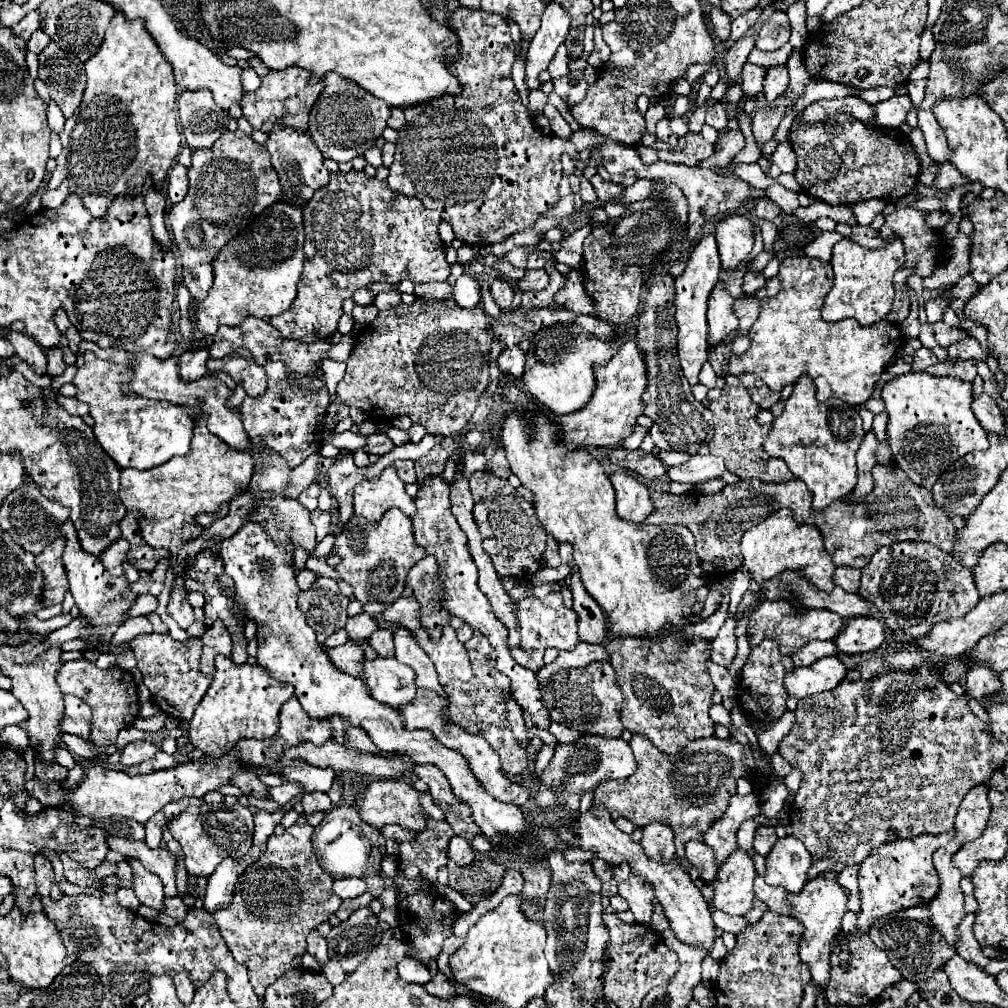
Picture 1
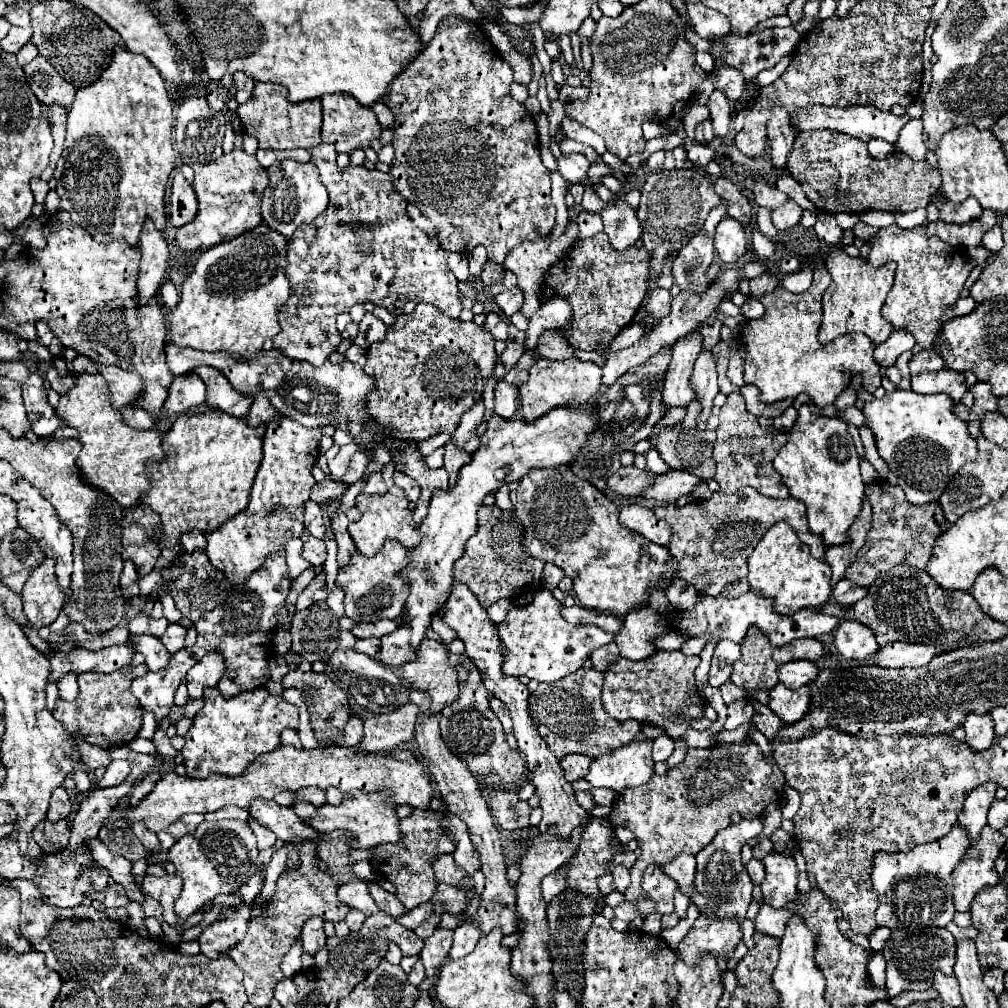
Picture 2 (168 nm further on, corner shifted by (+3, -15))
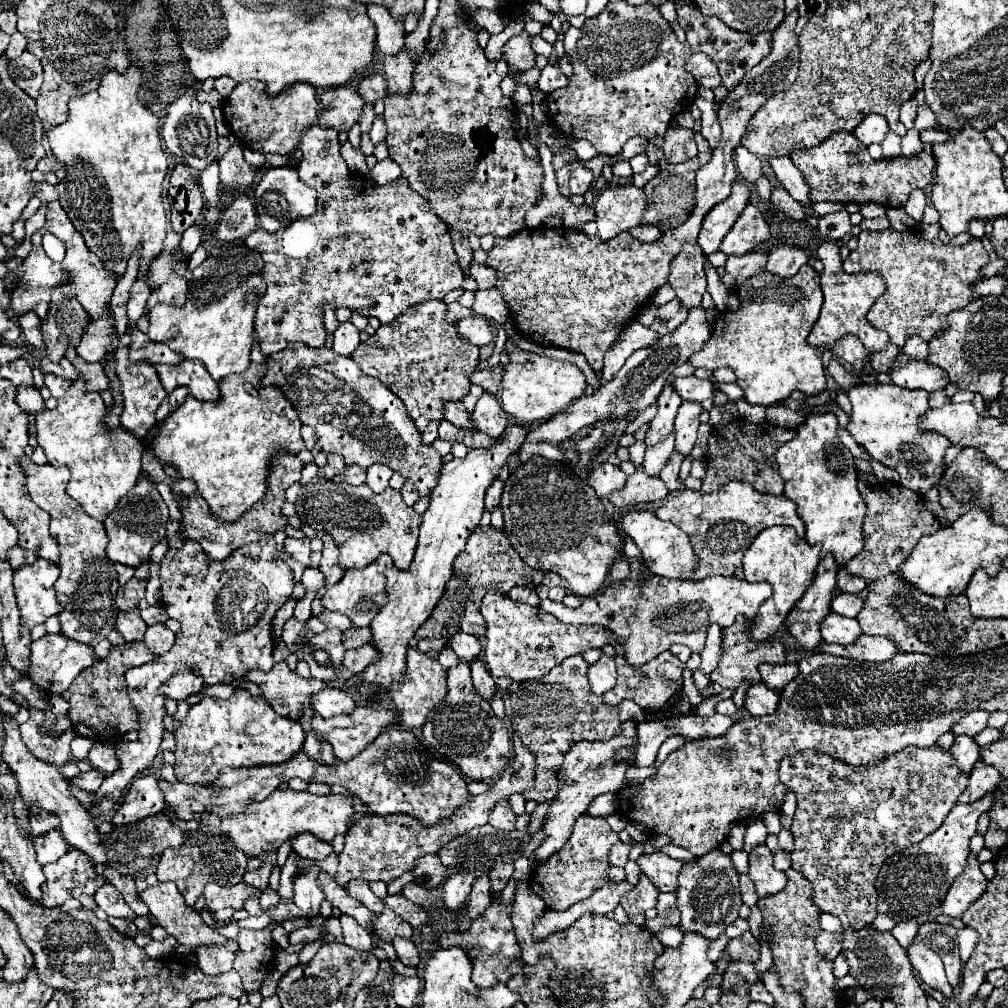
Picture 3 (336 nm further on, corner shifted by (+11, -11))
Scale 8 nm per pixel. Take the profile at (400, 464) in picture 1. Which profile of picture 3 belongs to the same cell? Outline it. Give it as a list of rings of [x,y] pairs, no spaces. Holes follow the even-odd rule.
[[[406,481],[400,493],[402,493],[402,497],[404,497],[404,503],[406,503],[406,505],[414,505],[414,503],[420,499],[420,495],[418,495],[418,491],[416,491],[416,487],[414,487],[414,483],[412,483],[412,481]]]

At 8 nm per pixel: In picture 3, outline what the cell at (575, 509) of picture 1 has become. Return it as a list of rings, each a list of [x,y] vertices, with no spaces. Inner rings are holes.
[[[532,457],[508,477],[502,493],[502,515],[504,531],[526,565],[532,569],[558,573],[570,583],[570,591],[580,597],[592,597],[606,585],[606,575],[622,551],[622,541],[618,537],[616,525],[604,519],[606,511],[594,489],[570,467],[558,461],[548,461],[546,457]]]

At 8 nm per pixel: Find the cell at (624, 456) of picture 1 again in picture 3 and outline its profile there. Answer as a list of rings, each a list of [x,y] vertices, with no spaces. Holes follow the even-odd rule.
[[[602,463],[596,469],[592,469],[588,483],[594,487],[598,497],[608,497],[612,491],[624,487],[626,475],[618,467],[614,467],[610,463]]]

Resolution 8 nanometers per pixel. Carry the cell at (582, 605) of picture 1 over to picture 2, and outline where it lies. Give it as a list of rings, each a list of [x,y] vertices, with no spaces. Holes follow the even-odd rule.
[[[608,643],[606,647],[598,647],[598,649],[590,655],[590,661],[592,661],[592,665],[594,665],[596,671],[606,671],[606,667],[608,667],[614,659],[618,659],[618,657],[620,657],[620,653],[618,653],[616,643]]]

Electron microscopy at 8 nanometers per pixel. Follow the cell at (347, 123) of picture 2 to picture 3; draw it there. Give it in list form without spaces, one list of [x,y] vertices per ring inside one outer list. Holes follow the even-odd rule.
[[[332,87],[320,95],[322,111],[318,117],[318,125],[328,125],[338,131],[348,131],[362,113],[364,101],[356,93],[354,87]]]

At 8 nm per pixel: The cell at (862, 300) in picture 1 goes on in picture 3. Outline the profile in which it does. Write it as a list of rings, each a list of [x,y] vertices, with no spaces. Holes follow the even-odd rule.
[[[826,241],[826,243],[820,245],[818,259],[824,263],[824,273],[820,275],[824,305],[822,305],[822,311],[820,311],[820,317],[818,317],[816,325],[812,327],[812,331],[808,335],[808,343],[810,345],[832,345],[844,335],[856,335],[856,337],[860,337],[860,341],[864,343],[864,347],[870,355],[878,353],[878,351],[884,351],[890,343],[888,335],[874,329],[866,319],[866,313],[874,305],[876,297],[886,291],[884,289],[884,279],[880,277],[880,273],[866,273],[866,275],[846,273],[842,269],[842,259],[840,259],[840,253],[838,253],[838,245],[834,241]]]

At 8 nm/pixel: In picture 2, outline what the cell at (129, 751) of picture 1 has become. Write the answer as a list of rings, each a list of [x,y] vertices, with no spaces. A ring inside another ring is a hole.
[[[112,761],[104,773],[104,777],[98,781],[98,787],[114,787],[120,785],[130,771],[130,763],[128,761]]]

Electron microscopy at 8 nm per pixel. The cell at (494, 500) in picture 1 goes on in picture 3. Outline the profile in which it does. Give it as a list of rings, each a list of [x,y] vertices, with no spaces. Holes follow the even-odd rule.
[[[476,527],[476,531],[472,533],[472,537],[468,539],[466,549],[454,559],[454,571],[462,573],[470,587],[472,587],[472,595],[470,595],[470,603],[466,605],[468,609],[462,615],[462,631],[470,633],[470,635],[486,635],[486,623],[484,617],[480,615],[480,606],[482,599],[488,591],[500,591],[500,593],[508,593],[512,587],[516,585],[524,585],[530,589],[536,589],[542,585],[544,579],[544,571],[536,571],[532,567],[528,567],[518,553],[514,551],[508,535],[504,531],[498,531],[494,527]]]

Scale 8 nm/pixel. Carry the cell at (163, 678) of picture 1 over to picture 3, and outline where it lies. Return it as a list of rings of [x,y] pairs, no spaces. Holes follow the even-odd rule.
[[[118,613],[116,629],[120,631],[120,635],[128,643],[132,643],[132,641],[144,641],[146,623],[142,621],[142,617],[138,613]]]

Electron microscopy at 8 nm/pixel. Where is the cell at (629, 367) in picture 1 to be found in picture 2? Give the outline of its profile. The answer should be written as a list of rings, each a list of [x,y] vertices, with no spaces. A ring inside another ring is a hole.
[[[582,403],[578,407],[554,407],[534,423],[492,417],[486,431],[480,437],[480,447],[472,455],[472,461],[460,469],[458,481],[450,491],[436,491],[430,501],[428,515],[424,517],[420,531],[420,545],[410,551],[412,563],[402,571],[410,579],[410,597],[406,599],[408,625],[412,627],[410,643],[418,647],[430,627],[430,617],[448,599],[452,587],[454,563],[464,555],[466,541],[476,533],[476,511],[482,505],[486,493],[494,493],[500,485],[518,481],[530,469],[558,467],[562,463],[570,465],[580,449],[590,441],[590,433],[598,429],[598,405]]]

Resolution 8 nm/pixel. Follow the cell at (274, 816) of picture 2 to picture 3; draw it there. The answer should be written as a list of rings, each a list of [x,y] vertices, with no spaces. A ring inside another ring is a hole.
[[[308,833],[294,837],[290,843],[292,843],[292,849],[294,849],[300,857],[304,857],[304,859],[322,861],[322,859],[326,859],[330,853],[334,853],[334,849],[332,849],[330,843],[324,843],[324,841],[316,839],[314,835],[308,835]]]

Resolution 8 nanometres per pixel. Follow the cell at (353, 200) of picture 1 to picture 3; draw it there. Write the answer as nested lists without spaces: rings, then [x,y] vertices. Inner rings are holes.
[[[312,125],[302,135],[300,149],[302,159],[298,175],[316,189],[318,211],[276,233],[258,229],[244,239],[244,243],[250,249],[256,249],[266,263],[262,273],[266,293],[260,299],[254,319],[254,331],[264,355],[282,351],[290,341],[302,341],[308,347],[324,347],[326,329],[322,325],[322,315],[326,303],[332,307],[348,307],[364,317],[378,317],[380,323],[392,323],[408,307],[428,299],[442,301],[446,293],[462,287],[464,273],[458,265],[444,221],[428,207],[426,197],[410,189],[404,177],[400,177],[398,183],[376,185],[364,175],[354,175],[340,155],[338,131],[332,131],[330,127]]]

